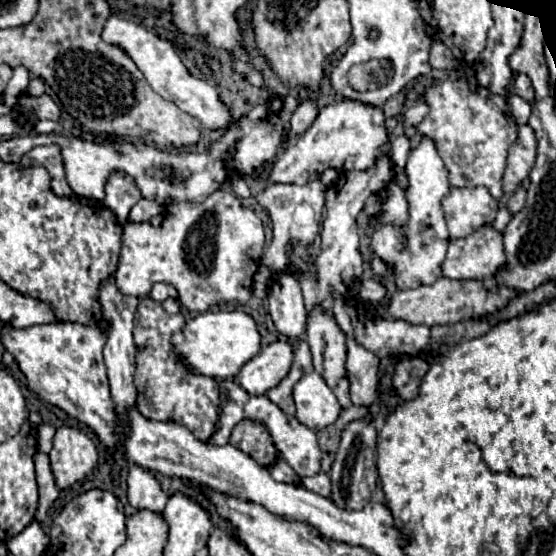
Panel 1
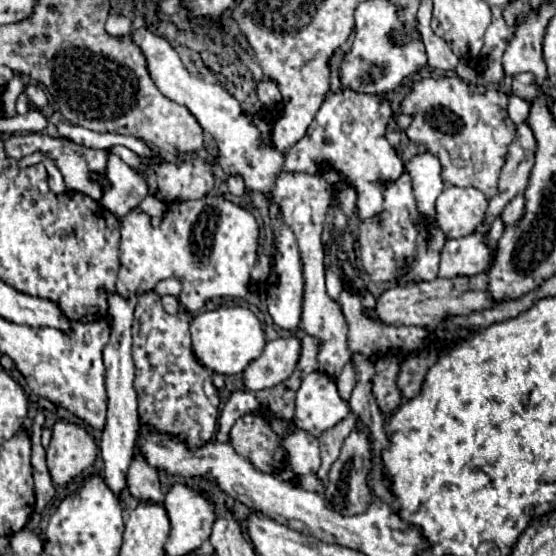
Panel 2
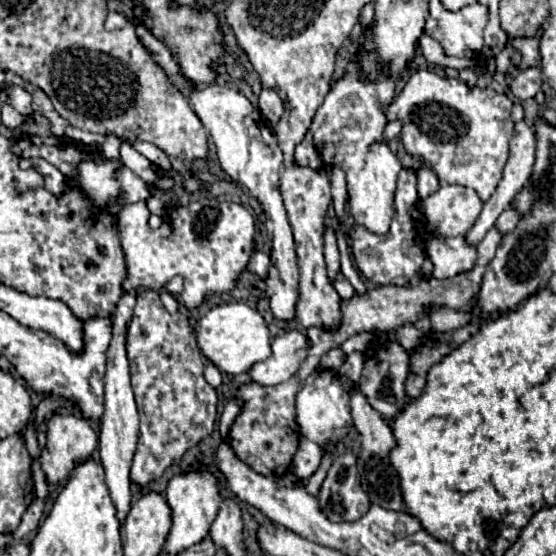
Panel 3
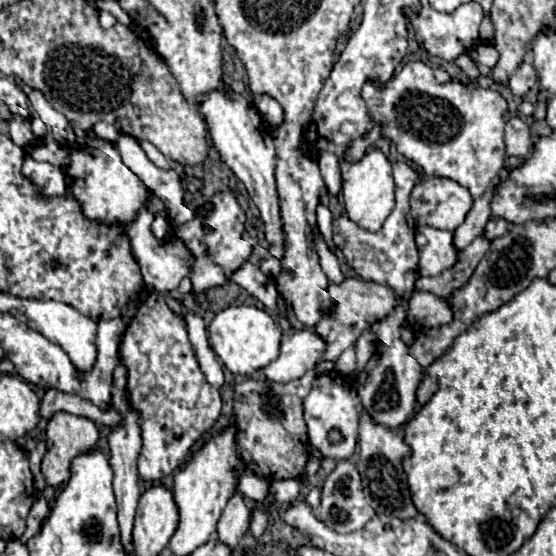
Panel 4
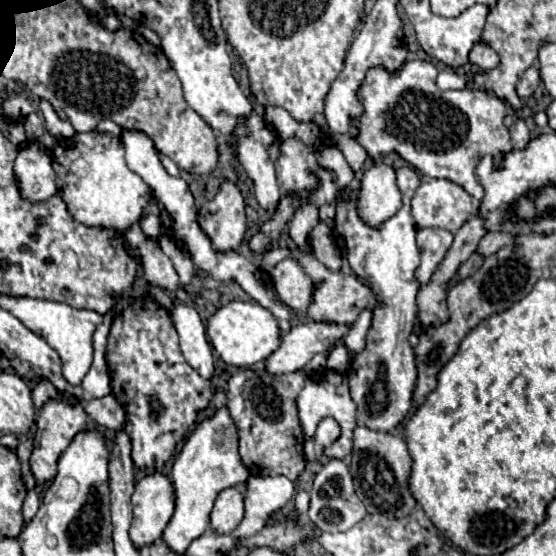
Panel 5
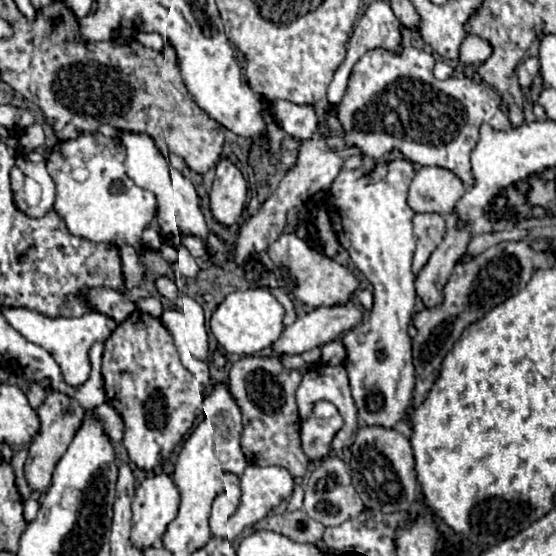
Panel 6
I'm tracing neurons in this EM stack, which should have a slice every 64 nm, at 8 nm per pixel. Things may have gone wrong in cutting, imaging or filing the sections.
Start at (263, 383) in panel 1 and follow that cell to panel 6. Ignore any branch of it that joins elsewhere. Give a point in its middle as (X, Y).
(321, 326)

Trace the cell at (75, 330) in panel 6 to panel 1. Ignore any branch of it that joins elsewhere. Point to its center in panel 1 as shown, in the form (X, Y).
(22, 312)

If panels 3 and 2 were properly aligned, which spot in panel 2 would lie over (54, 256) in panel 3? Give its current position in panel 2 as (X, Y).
(54, 256)

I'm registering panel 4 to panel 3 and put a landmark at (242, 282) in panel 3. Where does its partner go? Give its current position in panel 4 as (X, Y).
(248, 286)

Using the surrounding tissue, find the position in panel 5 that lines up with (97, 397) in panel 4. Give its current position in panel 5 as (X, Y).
(91, 393)

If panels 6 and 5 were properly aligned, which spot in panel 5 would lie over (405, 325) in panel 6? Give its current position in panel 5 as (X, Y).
(406, 334)

